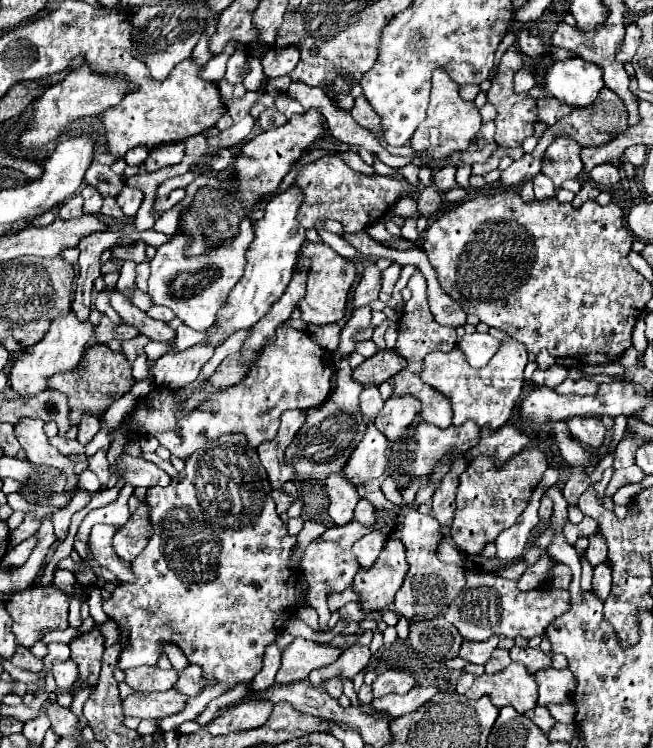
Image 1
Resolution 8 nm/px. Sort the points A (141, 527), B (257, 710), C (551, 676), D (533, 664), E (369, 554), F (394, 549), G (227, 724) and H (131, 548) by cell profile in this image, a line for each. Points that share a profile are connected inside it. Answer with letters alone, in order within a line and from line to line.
A H
B G
C
D
E
F

